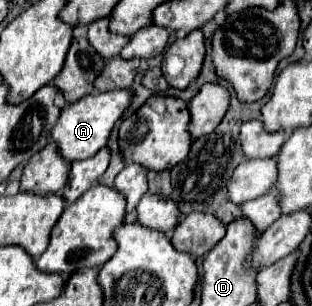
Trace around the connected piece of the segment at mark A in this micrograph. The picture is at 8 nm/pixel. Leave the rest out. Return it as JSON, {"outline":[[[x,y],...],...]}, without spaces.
{"outline":[[[92,91],[90,95],[68,103],[62,113],[58,123],[52,129],[52,141],[56,143],[56,151],[66,159],[66,161],[80,161],[80,159],[88,159],[92,157],[96,151],[100,151],[110,137],[110,131],[114,127],[114,123],[122,117],[124,109],[130,105],[132,99],[132,91]]]}

